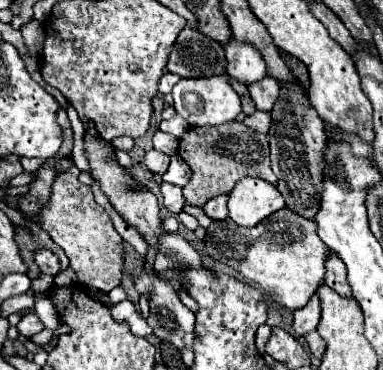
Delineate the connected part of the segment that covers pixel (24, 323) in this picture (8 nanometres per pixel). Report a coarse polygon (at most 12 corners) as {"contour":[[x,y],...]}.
{"contour":[[33,311],[17,323],[21,335],[31,337],[45,329]]}

